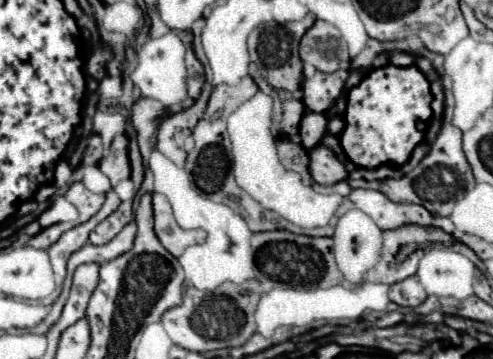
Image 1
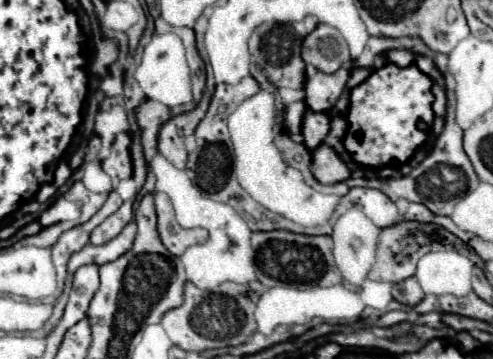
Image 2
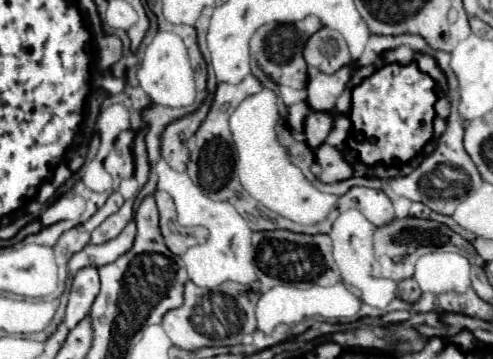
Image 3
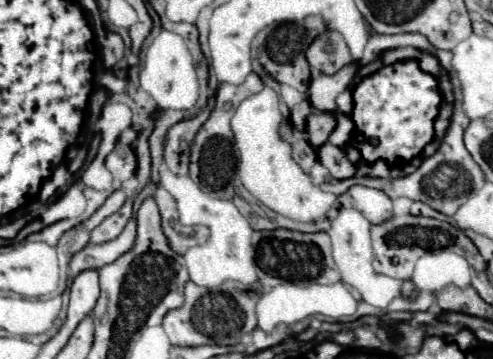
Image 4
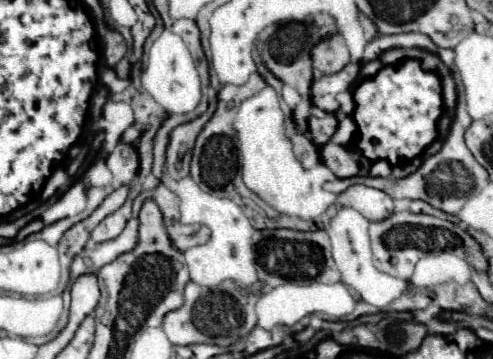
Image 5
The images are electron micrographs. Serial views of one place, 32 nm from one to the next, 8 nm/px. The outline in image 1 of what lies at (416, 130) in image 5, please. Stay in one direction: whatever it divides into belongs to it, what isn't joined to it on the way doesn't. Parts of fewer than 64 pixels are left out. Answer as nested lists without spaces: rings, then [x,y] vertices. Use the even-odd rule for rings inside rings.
[[[386,64],[372,70],[348,94],[348,108],[344,114],[346,128],[340,138],[344,152],[354,164],[370,170],[386,164],[402,166],[426,136],[428,120],[432,120],[430,102],[430,82],[416,66],[400,68]]]

